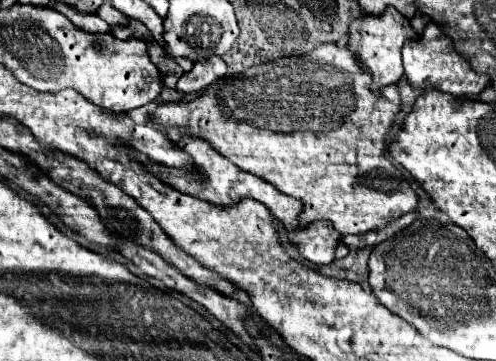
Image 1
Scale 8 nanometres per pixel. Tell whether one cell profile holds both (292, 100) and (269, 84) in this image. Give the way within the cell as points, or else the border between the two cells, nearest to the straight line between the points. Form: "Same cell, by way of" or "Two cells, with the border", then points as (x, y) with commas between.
Same cell, by way of (277, 96)

